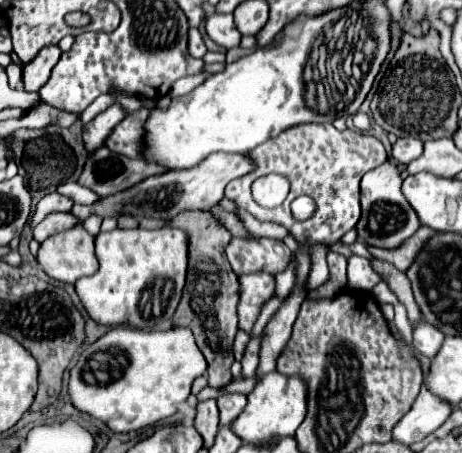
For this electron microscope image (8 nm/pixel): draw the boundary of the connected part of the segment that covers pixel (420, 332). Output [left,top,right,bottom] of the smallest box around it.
[413,322,445,358]

